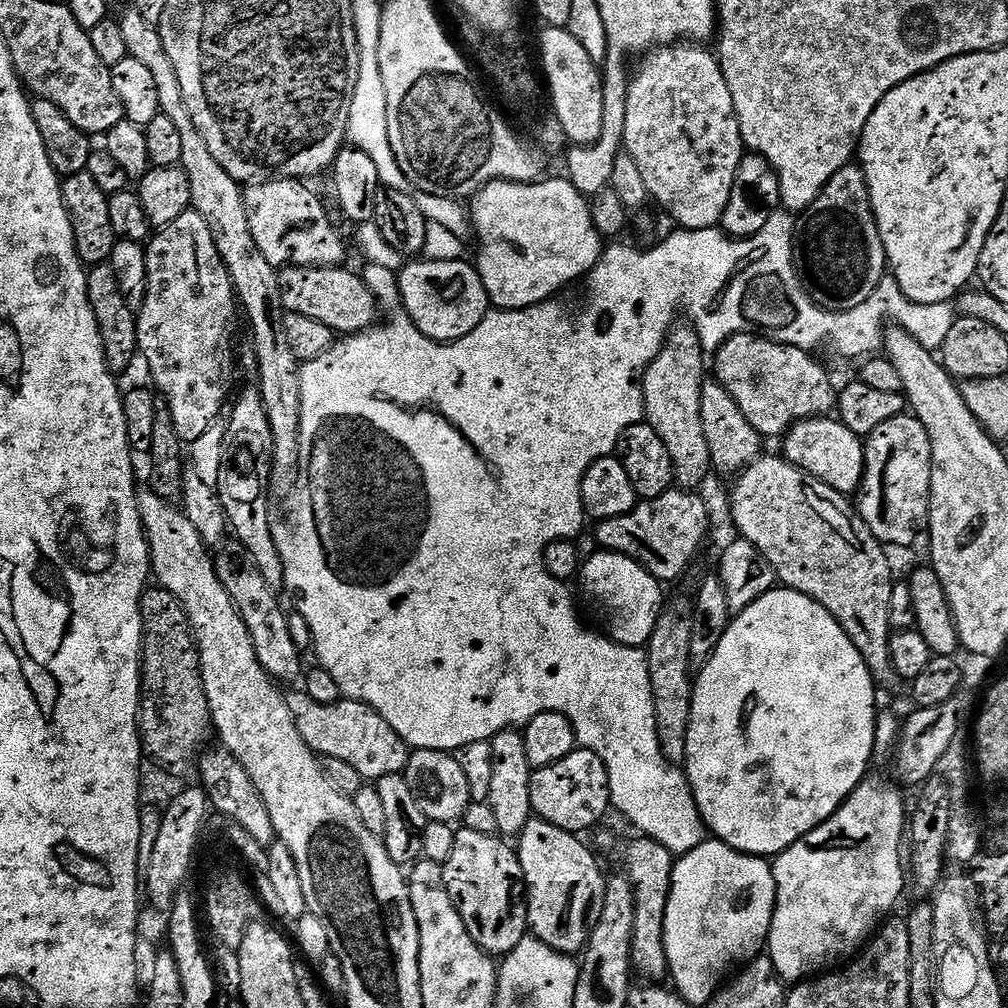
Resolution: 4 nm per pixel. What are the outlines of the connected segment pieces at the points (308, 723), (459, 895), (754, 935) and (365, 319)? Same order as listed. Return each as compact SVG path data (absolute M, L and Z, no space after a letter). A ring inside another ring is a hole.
M303 690L289 691L286 699L298 734L302 734L306 746L310 746L317 757L329 756L353 768L368 782L379 782L387 776L403 773L408 765L408 745L390 726L390 722L386 722L386 718L379 716L370 705L347 698L341 698L335 704L319 704Z
M460 828L454 838L454 850L444 866L444 890L448 903L456 908L470 938L483 952L496 958L507 956L529 931L527 915L512 916L512 907L521 903L524 875L517 849L499 835L487 836L476 828Z
M708 838L673 863L664 945L671 983L686 1003L707 1006L733 969L765 951L775 905L772 865L763 856L745 856Z
M291 266L283 269L280 272L280 301L284 303L285 313L293 312L299 316L305 316L306 318L314 318L314 322L322 323L323 326L326 326L332 329L333 333L336 334L355 334L357 332L364 332L367 328L373 327L377 323L378 317L376 317L376 312L378 313L378 305L374 294L366 286L363 275L357 274L356 276L352 272L347 272L347 267L341 266L339 268L293 268Z

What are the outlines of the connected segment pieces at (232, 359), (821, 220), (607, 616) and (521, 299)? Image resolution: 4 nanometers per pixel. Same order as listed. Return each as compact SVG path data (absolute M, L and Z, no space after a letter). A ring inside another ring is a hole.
M189 210L186 214L182 214L182 218L170 222L170 226L159 229L147 241L146 251L148 253L146 298L142 302L142 310L136 317L136 347L142 360L144 356L145 362L148 363L148 372L152 375L153 382L156 383L155 391L159 393L163 403L167 404L170 410L178 438L185 445L191 446L198 438L202 438L202 434L206 434L206 430L210 430L212 424L221 419L220 411L223 410L224 403L226 403L225 408L229 403L228 391L232 388L232 371L236 368L236 352L232 349L236 344L236 312L238 316L236 291L232 289L232 279L218 254L218 246L214 246L214 234L210 234L210 226L206 226L202 214L198 214L195 210Z
M849 162L826 182L816 201L799 213L793 238L797 278L817 306L830 312L848 311L870 298L886 275L887 263L864 172L859 163Z
M596 550L592 557L583 561L578 573L578 584L584 587L584 596L592 603L598 619L604 623L603 631L607 639L614 641L616 645L625 644L631 648L644 648L648 640L654 634L654 626L658 622L660 613L665 607L664 592L661 581L656 580L634 558L626 558L626 554L617 552L605 552Z
M568 178L541 179L535 184L515 184L512 180L495 180L473 197L470 206L470 228L480 243L478 271L488 299L497 309L529 308L551 300L567 284L583 281L600 261L606 247L592 221L587 195L579 192Z

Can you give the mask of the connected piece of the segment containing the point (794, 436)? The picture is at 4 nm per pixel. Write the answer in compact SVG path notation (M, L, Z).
M817 418L803 420L789 428L782 437L784 443L783 459L821 480L826 486L845 494L852 494L859 489L864 477L865 441L855 436L836 418Z

